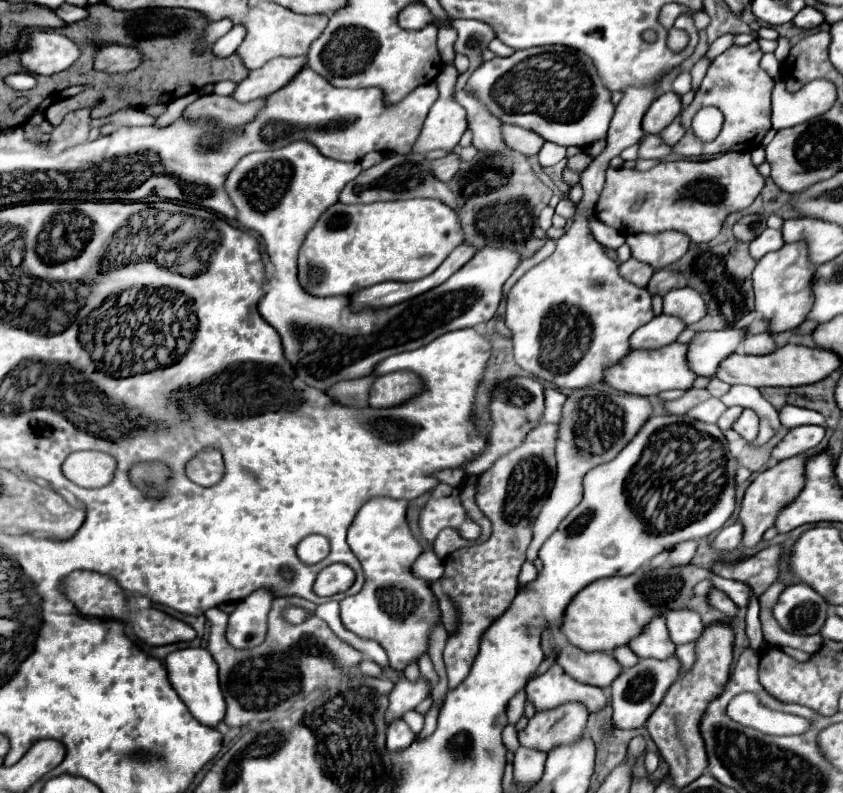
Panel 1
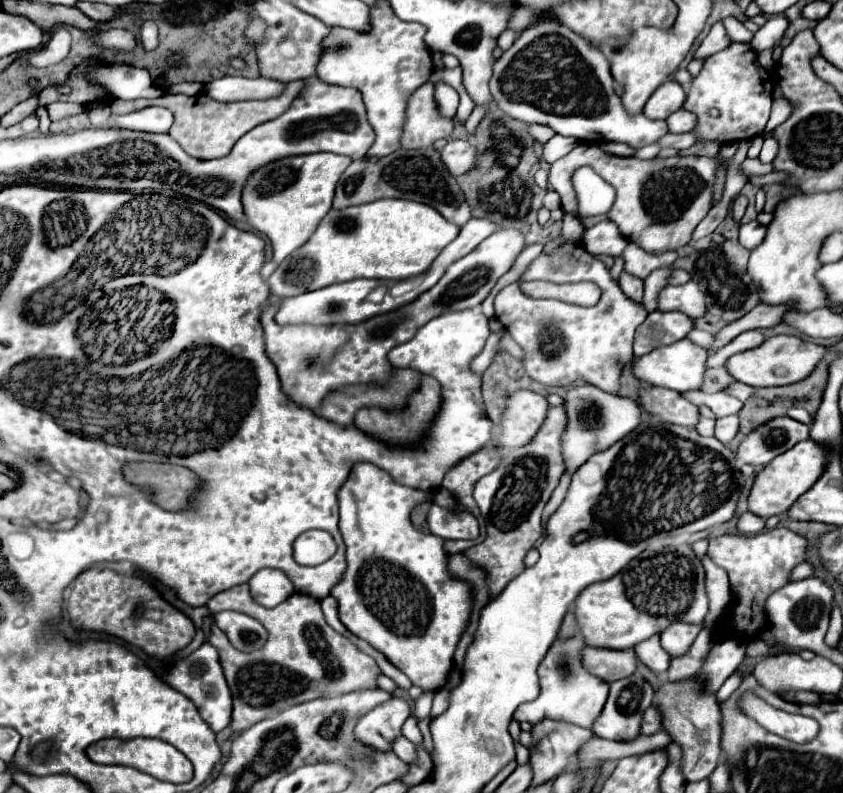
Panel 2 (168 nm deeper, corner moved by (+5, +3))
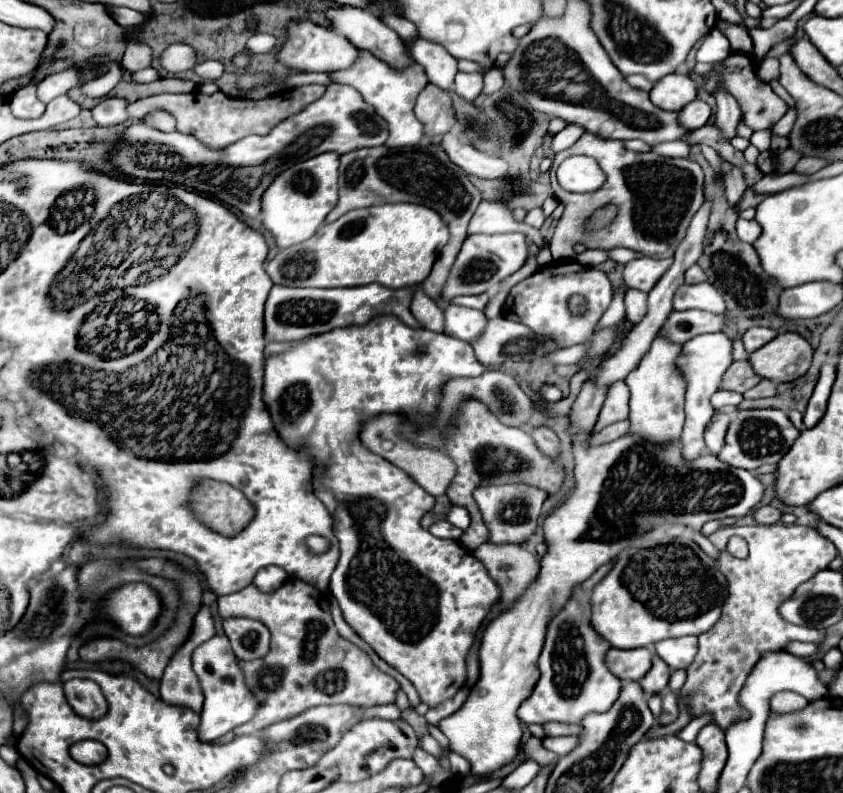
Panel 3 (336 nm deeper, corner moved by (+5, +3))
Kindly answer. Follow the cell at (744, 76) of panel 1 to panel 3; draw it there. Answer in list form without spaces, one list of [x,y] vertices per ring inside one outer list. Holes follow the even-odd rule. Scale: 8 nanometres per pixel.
[[[731,53],[727,59],[727,89],[731,89],[731,93],[735,93],[735,99],[739,101],[741,109],[743,109],[743,117],[745,123],[753,129],[753,131],[761,131],[761,129],[773,129],[773,125],[787,113],[787,103],[777,97],[773,93],[773,89],[765,83],[759,81],[757,77],[757,67],[751,61],[749,55],[741,55],[741,53]]]

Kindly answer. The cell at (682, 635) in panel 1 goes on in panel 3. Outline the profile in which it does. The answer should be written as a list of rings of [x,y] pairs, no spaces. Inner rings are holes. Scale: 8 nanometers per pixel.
[[[677,637],[671,641],[659,641],[659,645],[655,645],[655,651],[673,671],[687,669],[697,655],[697,637]]]

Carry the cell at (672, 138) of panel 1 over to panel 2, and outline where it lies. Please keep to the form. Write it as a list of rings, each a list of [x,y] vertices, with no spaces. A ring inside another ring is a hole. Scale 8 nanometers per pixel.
[[[679,109],[667,117],[667,125],[671,133],[687,133],[695,127],[695,115],[687,113],[685,109]]]

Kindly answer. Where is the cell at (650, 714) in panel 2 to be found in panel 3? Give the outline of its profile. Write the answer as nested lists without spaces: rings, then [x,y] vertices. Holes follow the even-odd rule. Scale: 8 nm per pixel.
[[[667,691],[667,693],[663,695],[663,713],[661,713],[661,717],[659,717],[657,721],[659,721],[659,725],[669,725],[669,723],[673,723],[677,717],[679,717],[677,693]]]

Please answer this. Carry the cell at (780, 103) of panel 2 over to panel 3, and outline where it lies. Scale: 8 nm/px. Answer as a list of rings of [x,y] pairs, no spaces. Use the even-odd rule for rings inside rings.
[[[755,131],[751,135],[751,145],[755,145],[759,151],[767,151],[771,141],[771,131]]]

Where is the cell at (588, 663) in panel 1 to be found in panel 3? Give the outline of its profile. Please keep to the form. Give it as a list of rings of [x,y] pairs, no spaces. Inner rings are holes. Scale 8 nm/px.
[[[609,649],[607,667],[623,681],[639,681],[651,669],[653,651],[651,649]]]

